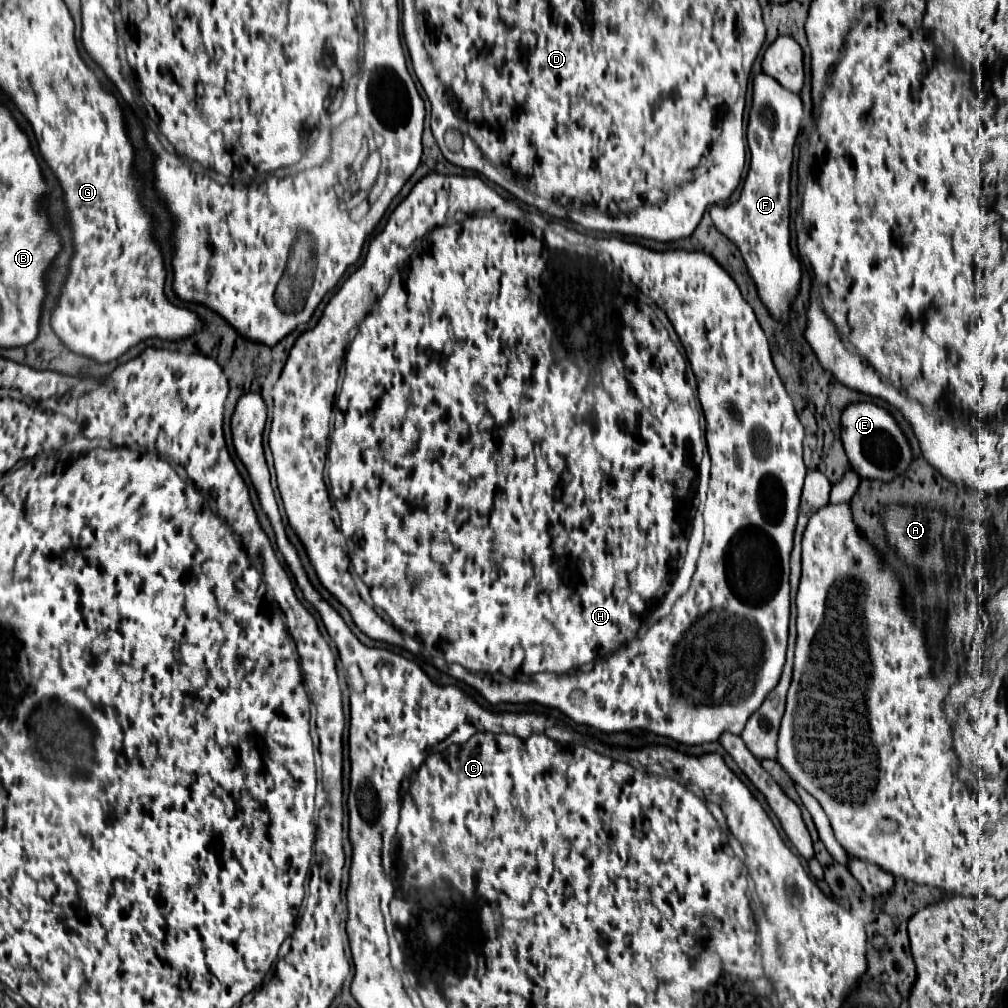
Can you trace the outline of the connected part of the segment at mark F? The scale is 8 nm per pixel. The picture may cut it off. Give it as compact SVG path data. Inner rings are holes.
M765 73L755 75L753 105L747 125L751 161L741 197L729 207L715 207L709 211L713 225L739 247L747 269L757 283L761 301L769 307L771 315L781 321L785 321L787 309L793 297L797 297L801 281L801 265L793 257L789 245L789 175L801 119L803 103L799 95L777 85L777 81Z

